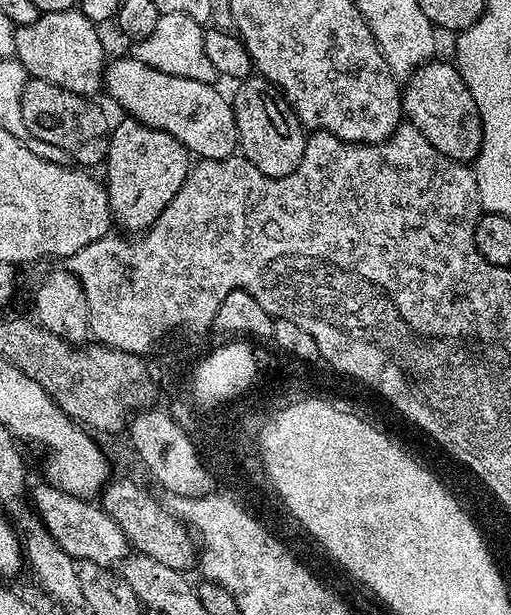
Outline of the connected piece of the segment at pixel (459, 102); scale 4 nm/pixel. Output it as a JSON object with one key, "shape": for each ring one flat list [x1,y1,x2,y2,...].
{"shape":[[439,58,413,70,402,88,402,112,407,123,423,134,426,142,446,158,461,162,475,161,482,146,482,118,474,106,474,94,462,82,455,63,443,64]]}

